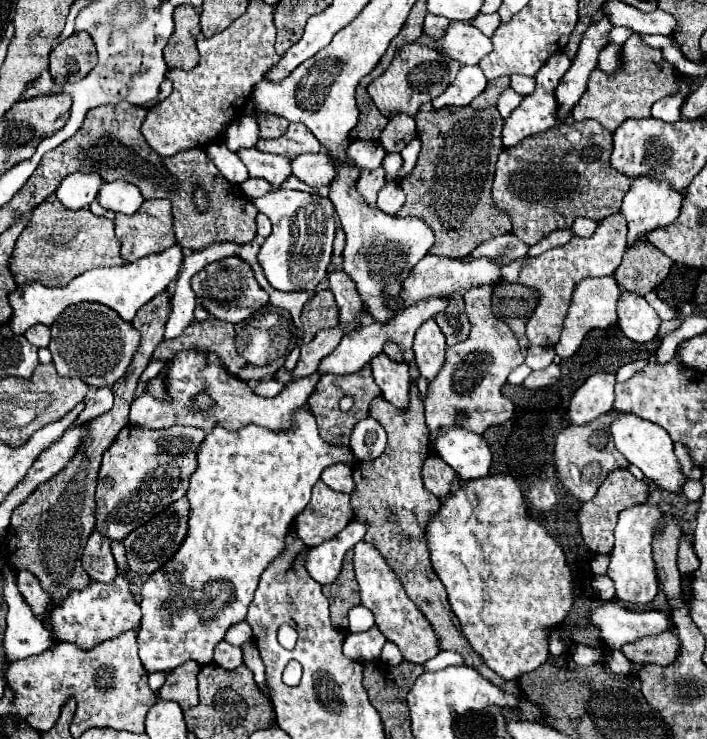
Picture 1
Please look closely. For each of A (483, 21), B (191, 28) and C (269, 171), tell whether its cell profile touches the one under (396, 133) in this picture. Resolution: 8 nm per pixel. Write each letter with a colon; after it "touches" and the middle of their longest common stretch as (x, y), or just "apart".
A: apart
B: apart
C: apart

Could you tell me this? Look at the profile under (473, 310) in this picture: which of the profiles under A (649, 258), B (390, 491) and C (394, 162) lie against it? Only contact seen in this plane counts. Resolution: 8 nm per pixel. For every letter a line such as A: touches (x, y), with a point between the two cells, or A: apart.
A: apart
B: touches (426, 424)
C: apart

